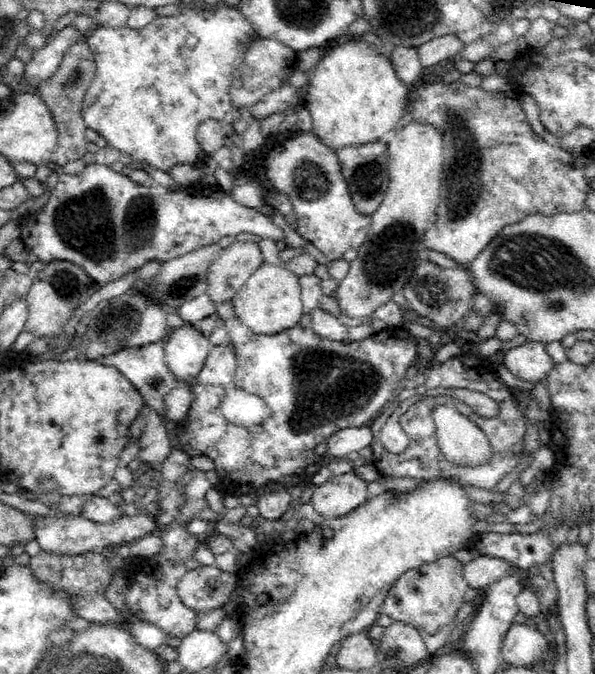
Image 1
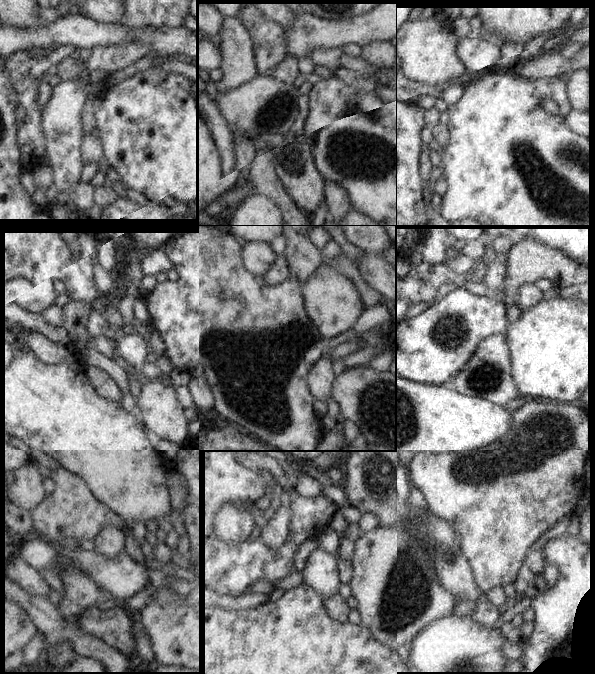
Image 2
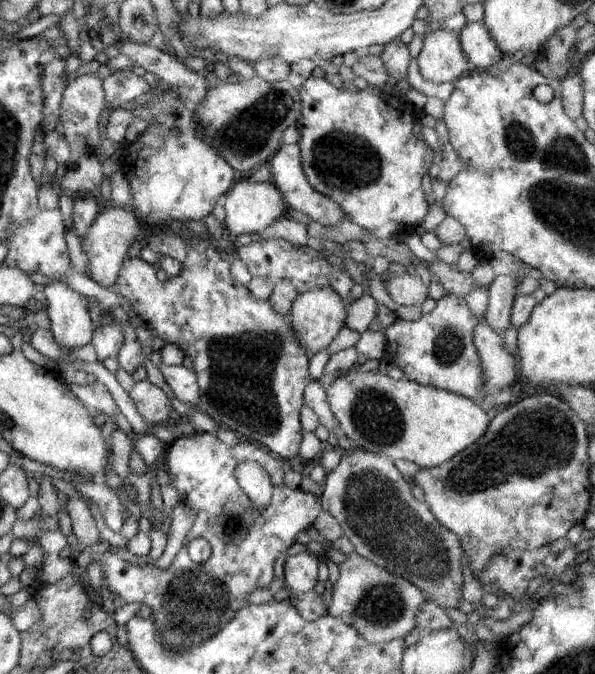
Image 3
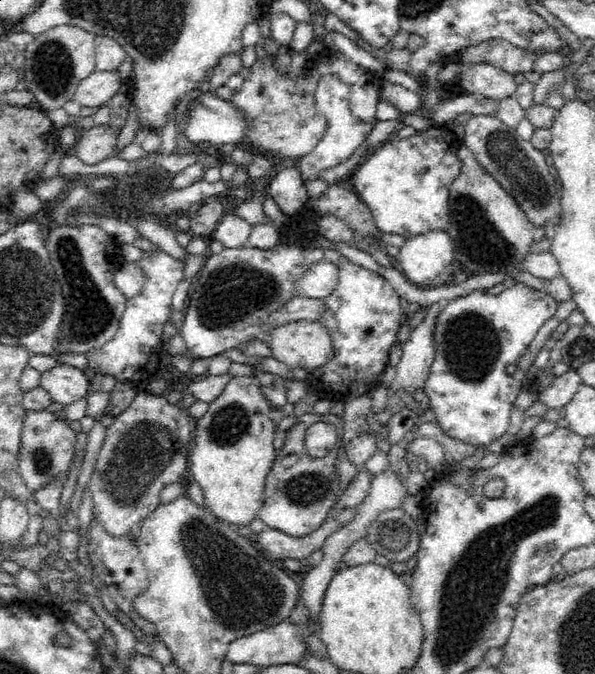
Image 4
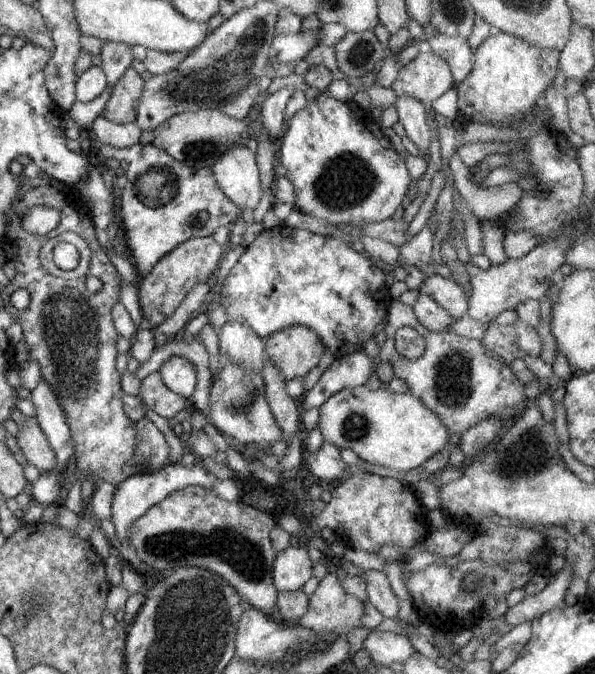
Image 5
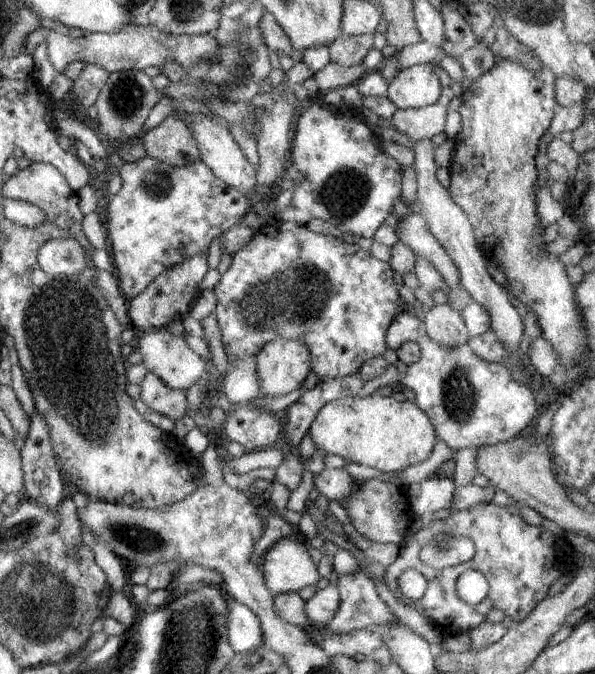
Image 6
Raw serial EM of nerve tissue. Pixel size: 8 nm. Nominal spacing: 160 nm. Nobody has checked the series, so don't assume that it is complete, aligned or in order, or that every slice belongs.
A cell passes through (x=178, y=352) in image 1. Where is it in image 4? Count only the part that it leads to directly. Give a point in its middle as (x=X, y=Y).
(x=427, y=257)

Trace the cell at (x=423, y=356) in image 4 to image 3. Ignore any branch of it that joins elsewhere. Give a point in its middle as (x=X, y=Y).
(x=287, y=168)

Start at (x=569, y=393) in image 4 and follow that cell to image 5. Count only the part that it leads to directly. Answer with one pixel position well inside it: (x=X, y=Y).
(x=412, y=113)

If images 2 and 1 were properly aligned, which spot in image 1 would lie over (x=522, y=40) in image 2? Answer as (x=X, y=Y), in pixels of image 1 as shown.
(x=38, y=44)

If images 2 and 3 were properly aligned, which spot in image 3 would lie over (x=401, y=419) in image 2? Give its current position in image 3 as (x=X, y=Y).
(x=400, y=419)

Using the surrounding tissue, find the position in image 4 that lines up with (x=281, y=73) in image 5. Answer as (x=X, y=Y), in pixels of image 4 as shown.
(x=552, y=264)

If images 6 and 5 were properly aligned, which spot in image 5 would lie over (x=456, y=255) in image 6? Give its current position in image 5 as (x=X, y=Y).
(x=456, y=255)

